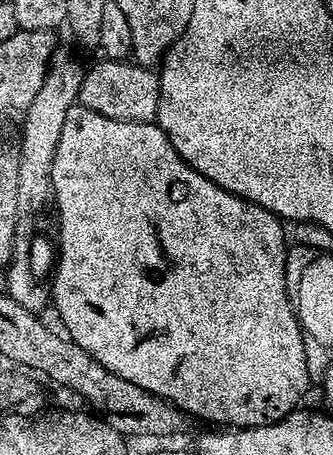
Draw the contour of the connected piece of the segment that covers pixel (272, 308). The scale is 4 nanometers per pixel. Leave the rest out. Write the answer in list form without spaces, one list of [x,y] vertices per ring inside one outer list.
[[[79,103],[72,105],[70,111],[66,111],[66,123],[62,123],[62,135],[58,138],[58,151],[54,155],[54,167],[52,168],[51,196],[54,198],[54,205],[56,201],[56,213],[60,216],[60,262],[56,265],[56,278],[50,281],[50,301],[54,309],[56,305],[56,313],[60,316],[61,323],[64,324],[65,330],[63,329],[63,332],[71,341],[78,343],[78,347],[82,347],[94,359],[98,359],[98,363],[102,363],[102,367],[106,367],[106,371],[114,371],[114,375],[120,375],[122,379],[130,379],[130,383],[138,383],[138,387],[146,387],[146,391],[164,397],[174,405],[179,405],[189,418],[201,417],[204,421],[213,421],[216,424],[213,426],[216,427],[246,429],[274,424],[301,404],[299,401],[303,399],[304,392],[308,389],[308,353],[304,350],[304,345],[306,346],[305,334],[300,328],[300,322],[296,319],[295,311],[292,310],[292,300],[288,298],[288,288],[286,287],[288,249],[286,244],[284,245],[286,229],[283,229],[285,226],[282,224],[281,218],[266,211],[261,205],[250,203],[245,197],[239,197],[214,183],[210,183],[210,179],[206,179],[198,171],[194,171],[194,167],[187,165],[178,155],[178,151],[174,151],[174,147],[168,142],[168,137],[161,131],[159,125],[151,121],[120,122],[118,119],[107,118]]]

